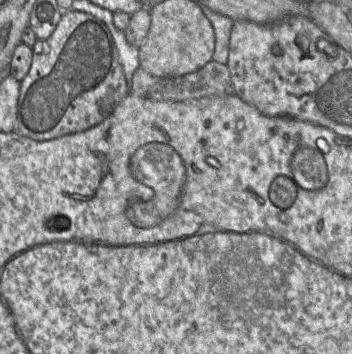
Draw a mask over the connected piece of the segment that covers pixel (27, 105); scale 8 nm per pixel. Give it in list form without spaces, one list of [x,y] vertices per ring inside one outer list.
[[[68,10],[52,35],[32,47],[31,67],[20,82],[17,132],[46,141],[85,131],[107,119],[131,93],[107,25],[89,13]]]

